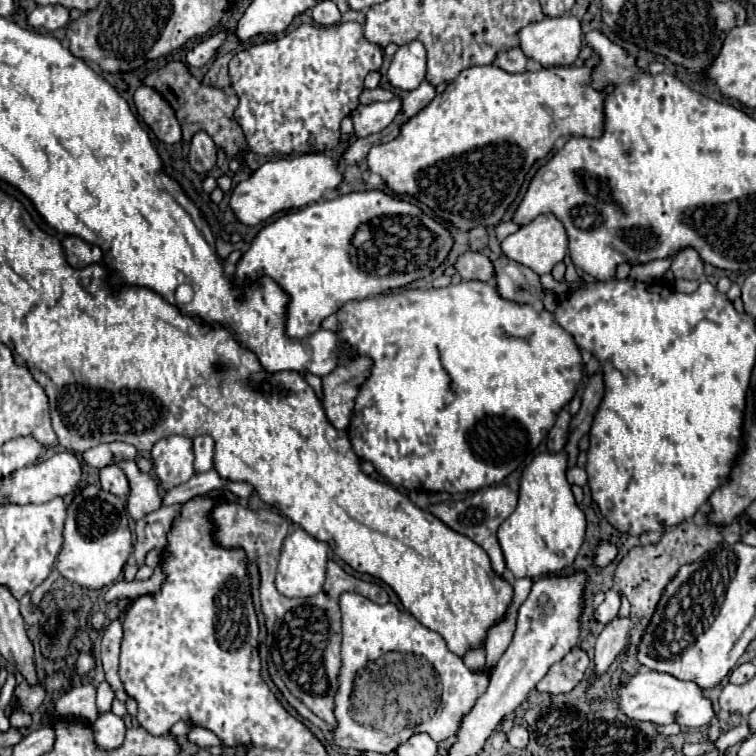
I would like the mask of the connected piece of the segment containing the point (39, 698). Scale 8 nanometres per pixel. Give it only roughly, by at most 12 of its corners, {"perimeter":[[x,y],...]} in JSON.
{"perimeter":[[20,683],[14,697],[26,713],[44,701],[44,687]]}

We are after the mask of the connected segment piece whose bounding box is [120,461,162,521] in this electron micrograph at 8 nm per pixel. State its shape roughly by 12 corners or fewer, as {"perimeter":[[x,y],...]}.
{"perimeter":[[134,461],[120,463],[128,481],[134,521],[160,509],[158,483]]}

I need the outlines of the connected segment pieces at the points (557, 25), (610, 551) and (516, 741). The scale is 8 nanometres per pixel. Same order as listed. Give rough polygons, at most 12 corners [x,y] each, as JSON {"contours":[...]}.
{"contours":[[[544,17],[516,37],[542,67],[572,65],[582,47],[580,21]],[[598,543],[596,565],[606,567],[616,557],[616,547]],[[522,725],[508,731],[510,745],[524,749],[528,745],[528,731]]]}

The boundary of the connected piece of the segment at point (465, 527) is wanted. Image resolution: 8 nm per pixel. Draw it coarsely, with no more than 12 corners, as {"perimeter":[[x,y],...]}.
{"perimeter":[[506,485],[428,507],[506,571],[496,531],[514,509]]}

